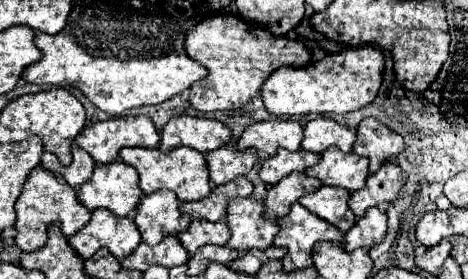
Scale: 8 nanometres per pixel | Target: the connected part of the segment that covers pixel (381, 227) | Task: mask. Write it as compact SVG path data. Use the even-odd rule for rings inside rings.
M369 207L365 217L357 219L355 227L345 233L345 249L353 251L357 247L371 249L373 245L381 243L385 239L387 231L387 215L379 211L379 207Z

